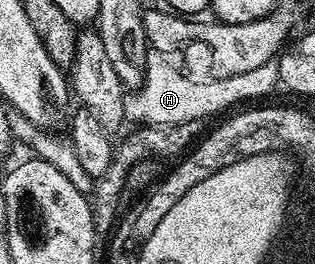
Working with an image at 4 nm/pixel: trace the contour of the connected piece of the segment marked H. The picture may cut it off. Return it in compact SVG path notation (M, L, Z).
M162 55L150 56L145 62L144 77L136 88L125 94L125 116L130 122L135 121L133 123L138 126L171 126L187 123L189 120L204 122L212 113L224 114L242 103L248 103L253 94L266 94L276 90L279 85L277 66L273 63L209 83L192 82L172 63L168 56Z

